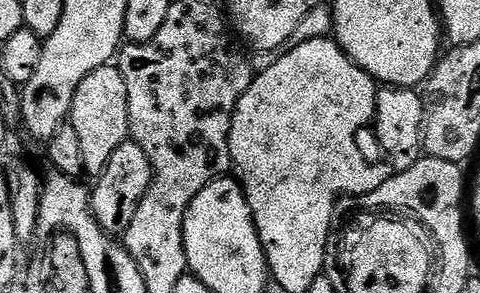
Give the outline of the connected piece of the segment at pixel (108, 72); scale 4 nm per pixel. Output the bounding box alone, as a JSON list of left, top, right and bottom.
[70,64,130,176]

